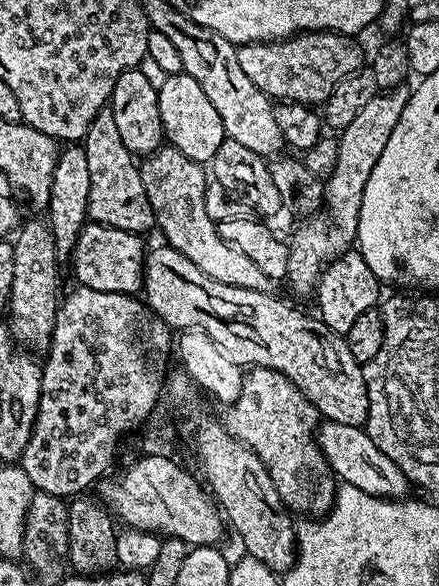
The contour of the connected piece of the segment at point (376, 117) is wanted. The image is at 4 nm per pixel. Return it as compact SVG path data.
M403 86L379 91L377 96L360 110L360 115L347 128L341 129L337 137L338 153L330 176L324 180L324 213L330 221L325 224L319 218L311 219L289 241L288 274L285 283L298 296L306 296L315 291L318 279L322 277L322 269L344 252L351 251L358 235L358 219L360 206L364 202L364 186L368 186L368 178L372 174L376 162L380 162L380 154L384 154L384 146L388 146L388 138L392 138L392 130L396 130L396 122L400 122L400 114L404 114L404 106L410 101L411 89Z

